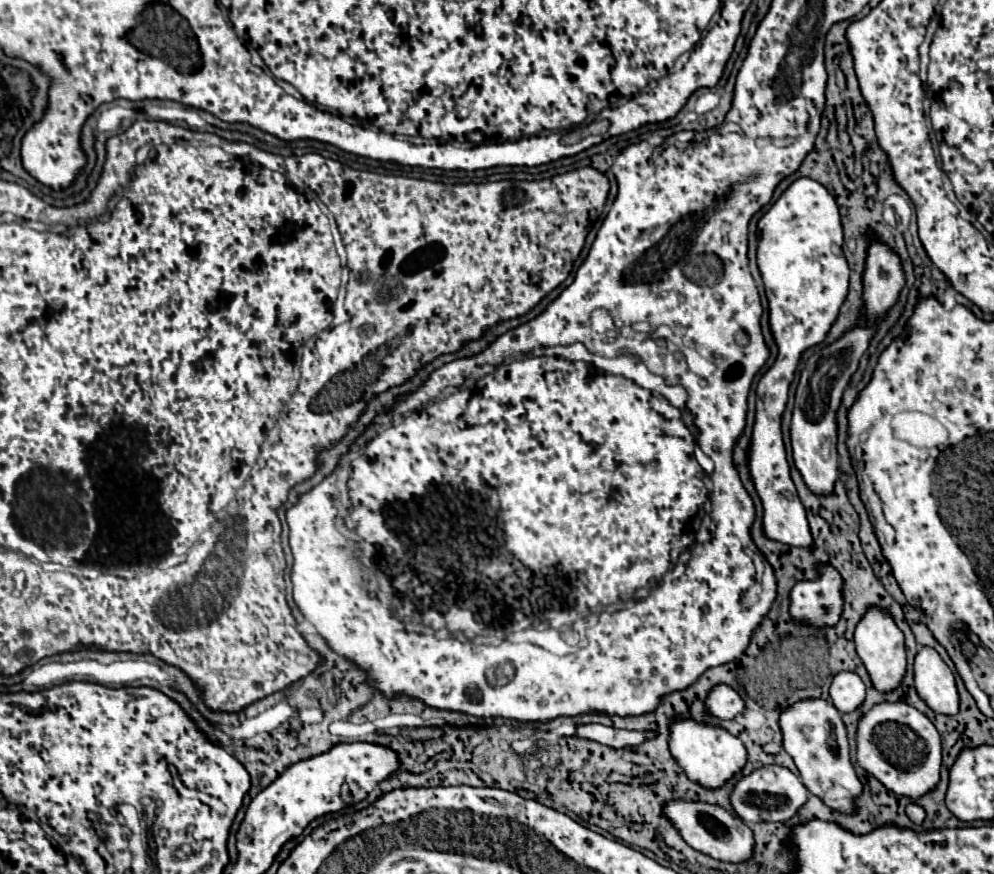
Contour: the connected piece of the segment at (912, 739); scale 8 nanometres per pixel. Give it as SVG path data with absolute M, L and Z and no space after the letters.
M880 703L860 719L856 761L888 791L910 799L920 799L940 781L940 733L924 713L910 707L908 703Z

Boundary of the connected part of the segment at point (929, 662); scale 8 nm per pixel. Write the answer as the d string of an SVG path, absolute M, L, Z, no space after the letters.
M924 647L914 659L914 681L920 699L934 711L942 715L956 715L960 707L960 697L956 691L956 681L950 667L942 657Z

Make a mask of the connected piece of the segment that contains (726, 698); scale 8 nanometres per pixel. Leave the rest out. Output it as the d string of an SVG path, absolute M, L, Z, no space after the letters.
M716 685L710 689L708 697L706 697L706 711L708 715L712 717L718 717L718 719L734 719L736 715L744 713L746 705L744 705L744 699L740 697L740 693L736 689L732 689L730 685Z

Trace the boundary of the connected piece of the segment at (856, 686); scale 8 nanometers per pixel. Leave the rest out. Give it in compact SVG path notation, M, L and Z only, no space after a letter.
M842 671L834 677L830 687L830 701L840 713L856 711L866 697L866 687L858 675L850 671Z

